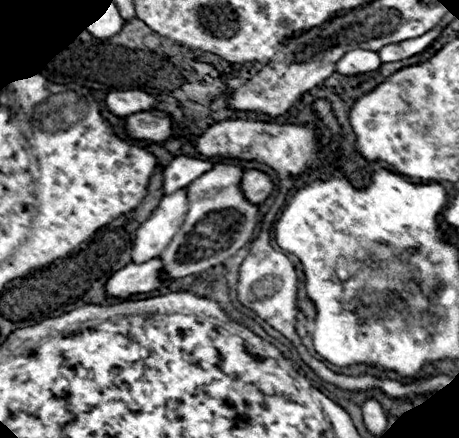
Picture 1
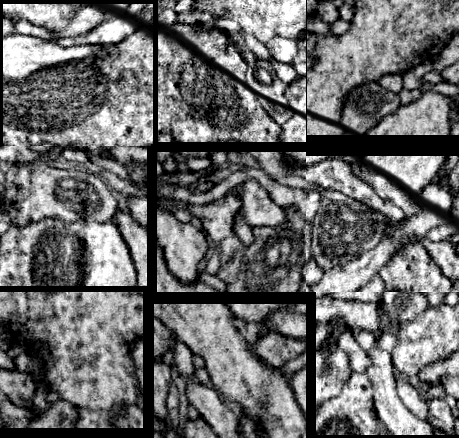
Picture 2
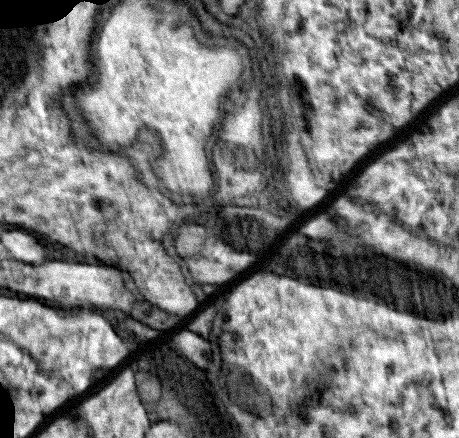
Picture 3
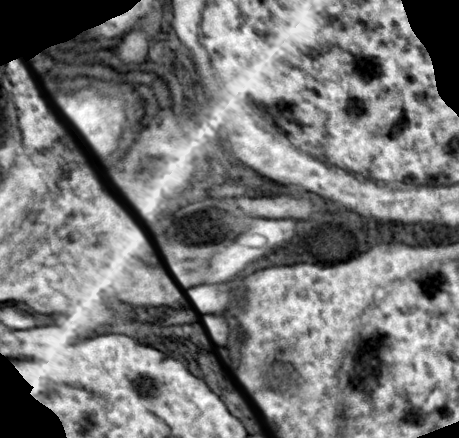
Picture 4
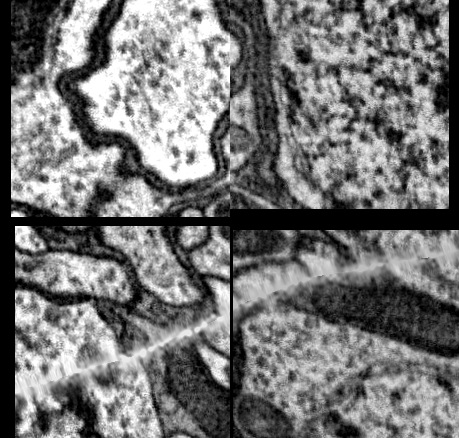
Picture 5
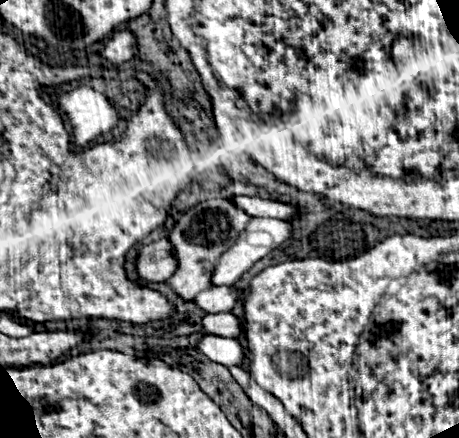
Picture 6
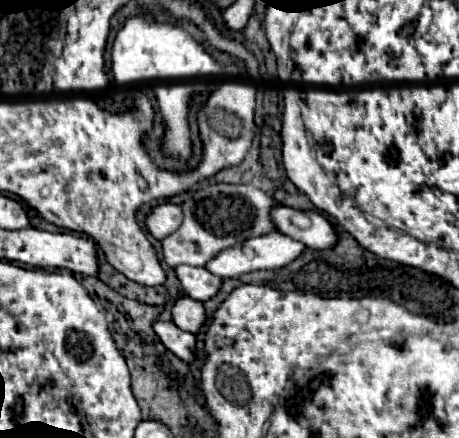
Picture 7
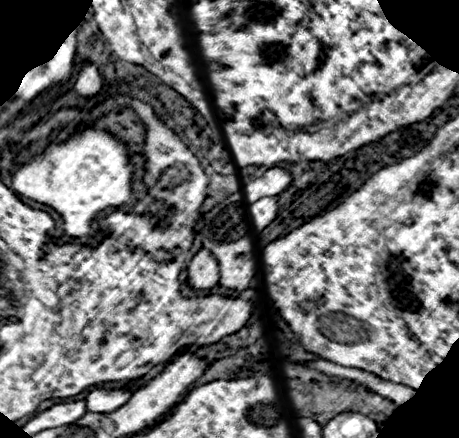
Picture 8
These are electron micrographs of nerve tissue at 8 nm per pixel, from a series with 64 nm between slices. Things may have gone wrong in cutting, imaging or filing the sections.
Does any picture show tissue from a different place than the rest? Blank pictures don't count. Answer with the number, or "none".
2

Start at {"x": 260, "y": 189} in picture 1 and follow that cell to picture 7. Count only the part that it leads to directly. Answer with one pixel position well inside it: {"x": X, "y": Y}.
{"x": 161, "y": 222}

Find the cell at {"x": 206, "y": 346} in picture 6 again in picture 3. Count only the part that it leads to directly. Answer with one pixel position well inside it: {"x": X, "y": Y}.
{"x": 196, "y": 347}

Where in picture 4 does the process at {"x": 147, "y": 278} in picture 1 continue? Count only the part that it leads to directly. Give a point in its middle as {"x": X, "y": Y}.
{"x": 276, "y": 207}

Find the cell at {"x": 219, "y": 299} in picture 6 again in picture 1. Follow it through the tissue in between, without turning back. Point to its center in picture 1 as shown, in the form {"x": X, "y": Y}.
{"x": 183, "y": 169}

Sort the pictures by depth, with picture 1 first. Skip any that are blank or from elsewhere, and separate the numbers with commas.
1, 5, 3, 7, 8, 4, 6

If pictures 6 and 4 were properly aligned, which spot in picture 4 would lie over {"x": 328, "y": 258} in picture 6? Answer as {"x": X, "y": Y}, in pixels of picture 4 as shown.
{"x": 318, "y": 263}

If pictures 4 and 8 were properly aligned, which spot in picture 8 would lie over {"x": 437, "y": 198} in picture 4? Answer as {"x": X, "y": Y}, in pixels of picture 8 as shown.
{"x": 387, "y": 109}

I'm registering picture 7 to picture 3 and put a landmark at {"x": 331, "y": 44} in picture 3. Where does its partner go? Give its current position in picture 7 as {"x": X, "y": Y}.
{"x": 337, "y": 59}

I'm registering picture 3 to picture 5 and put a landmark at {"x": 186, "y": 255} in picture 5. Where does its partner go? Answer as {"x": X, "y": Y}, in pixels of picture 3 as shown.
{"x": 194, "y": 263}

